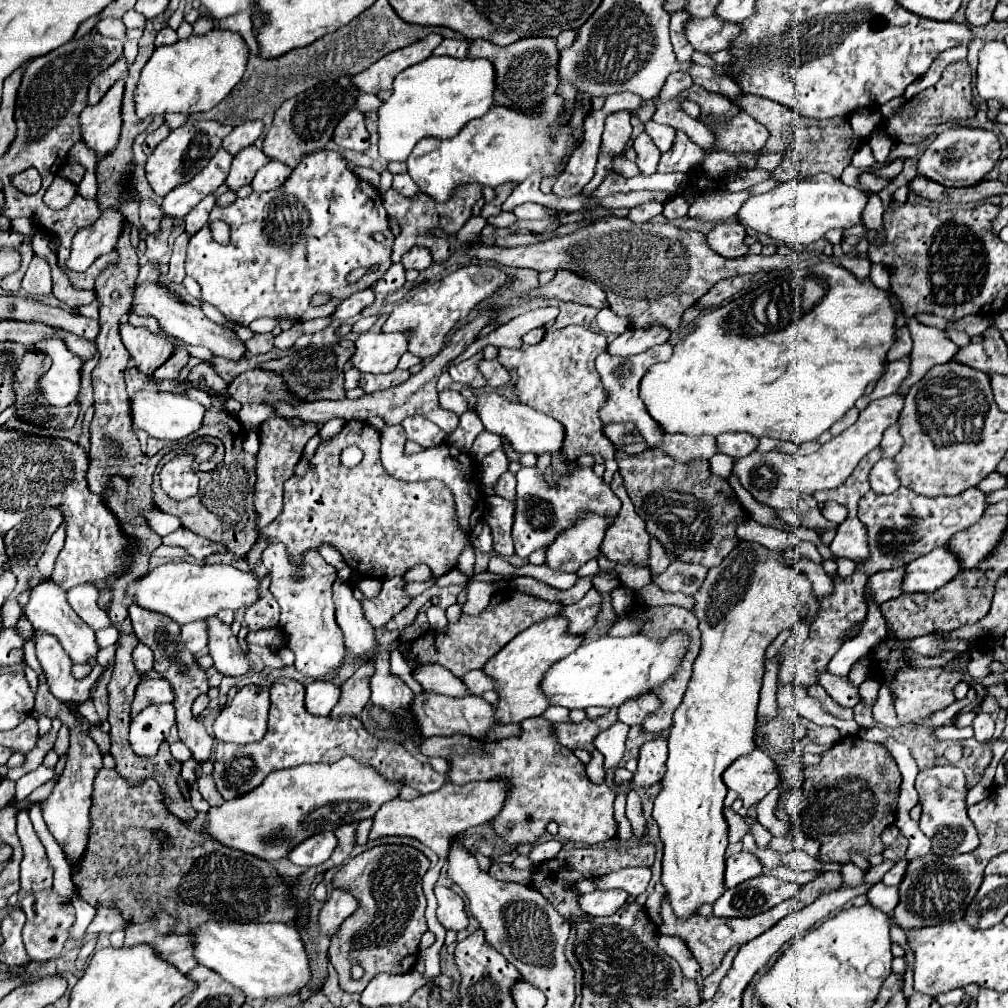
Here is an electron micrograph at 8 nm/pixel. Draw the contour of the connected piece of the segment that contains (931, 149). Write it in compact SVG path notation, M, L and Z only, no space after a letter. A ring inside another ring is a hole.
M946 126L920 156L920 176L946 188L968 188L980 184L986 174L998 164L998 160L1000 142L994 132L966 126Z

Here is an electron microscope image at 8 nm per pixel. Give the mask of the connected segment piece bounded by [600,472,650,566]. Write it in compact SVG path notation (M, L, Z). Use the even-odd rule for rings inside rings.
M618 472L614 474L610 488L614 488L614 494L622 502L622 508L614 526L606 532L600 544L600 552L602 556L618 564L630 564L630 560L634 560L636 566L648 566L650 534L644 528L644 520L636 514L634 504L626 494L622 476Z

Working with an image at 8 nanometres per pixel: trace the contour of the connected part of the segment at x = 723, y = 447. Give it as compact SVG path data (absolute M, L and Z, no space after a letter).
M728 432L716 438L716 448L720 454L728 454L730 458L738 460L742 456L748 456L756 450L758 438L746 434L746 432Z

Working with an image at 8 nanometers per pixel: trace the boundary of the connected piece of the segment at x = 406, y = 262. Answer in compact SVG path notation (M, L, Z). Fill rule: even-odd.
M414 246L402 256L402 266L404 270L426 270L432 262L432 254L428 248Z

